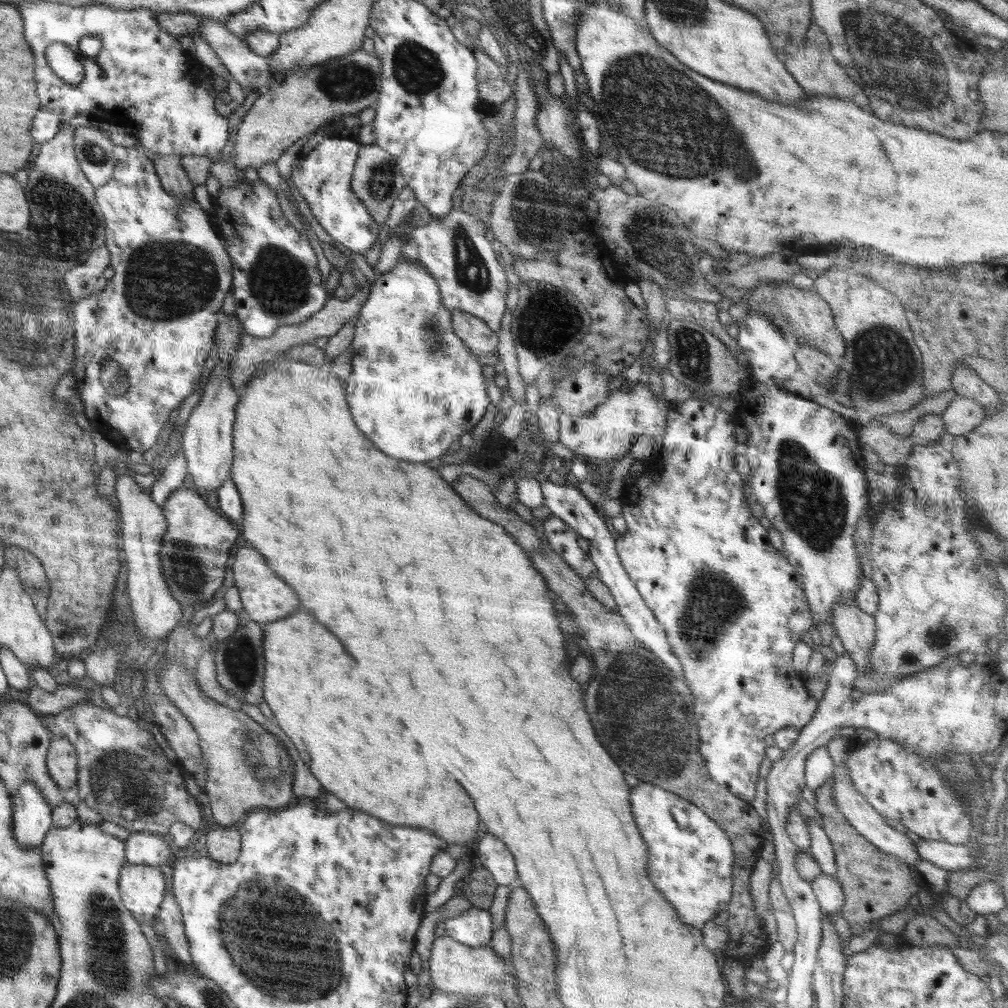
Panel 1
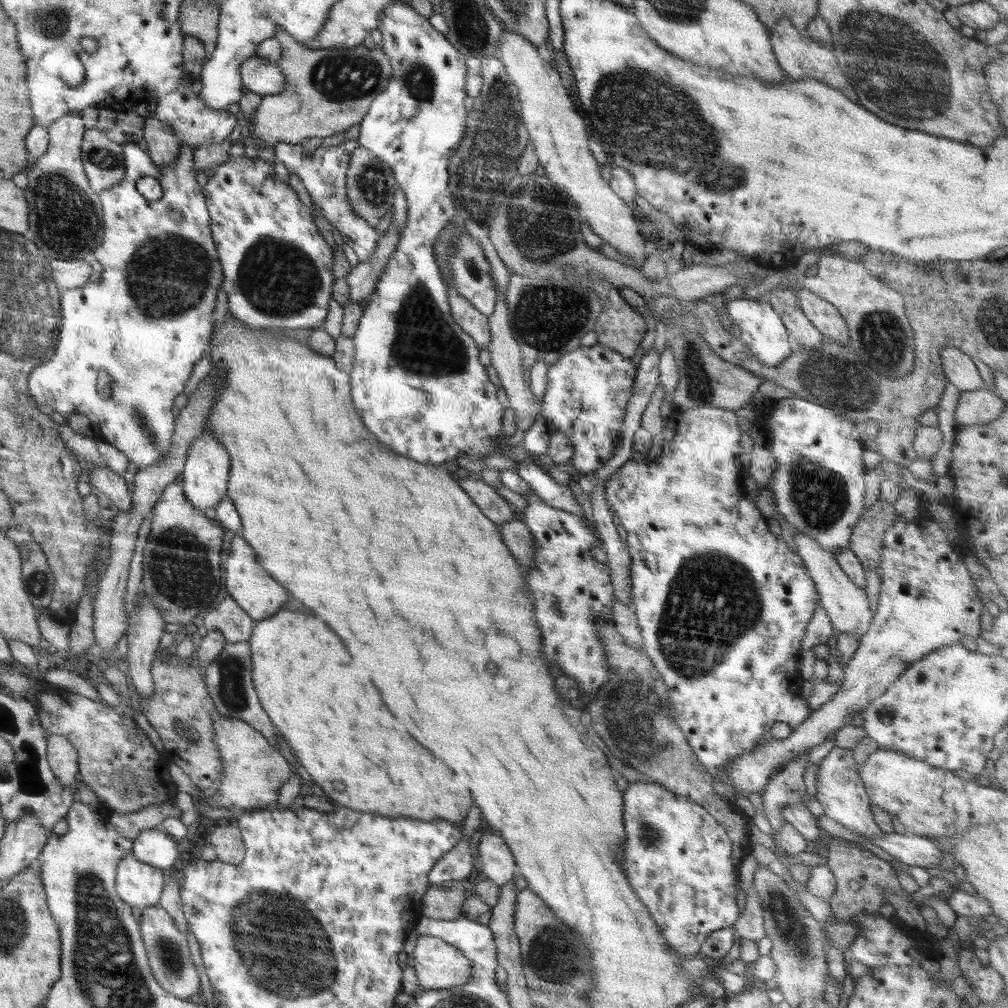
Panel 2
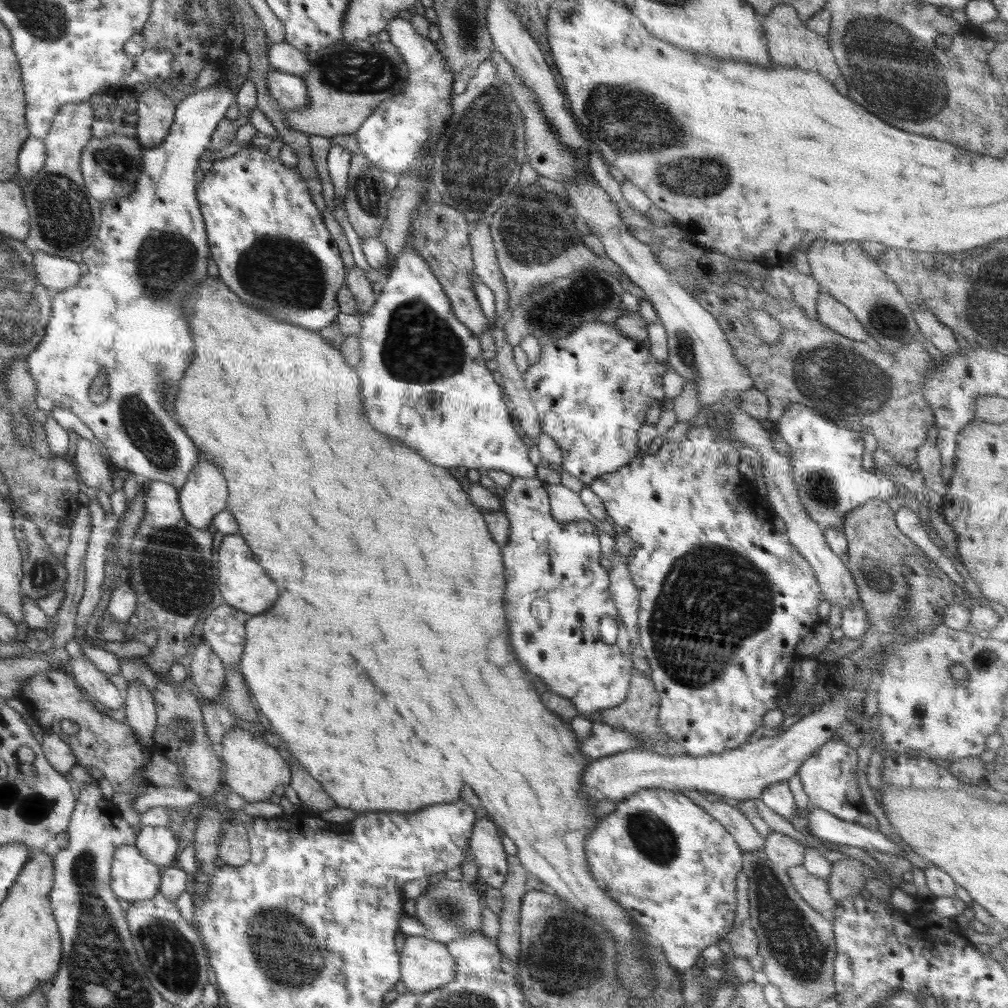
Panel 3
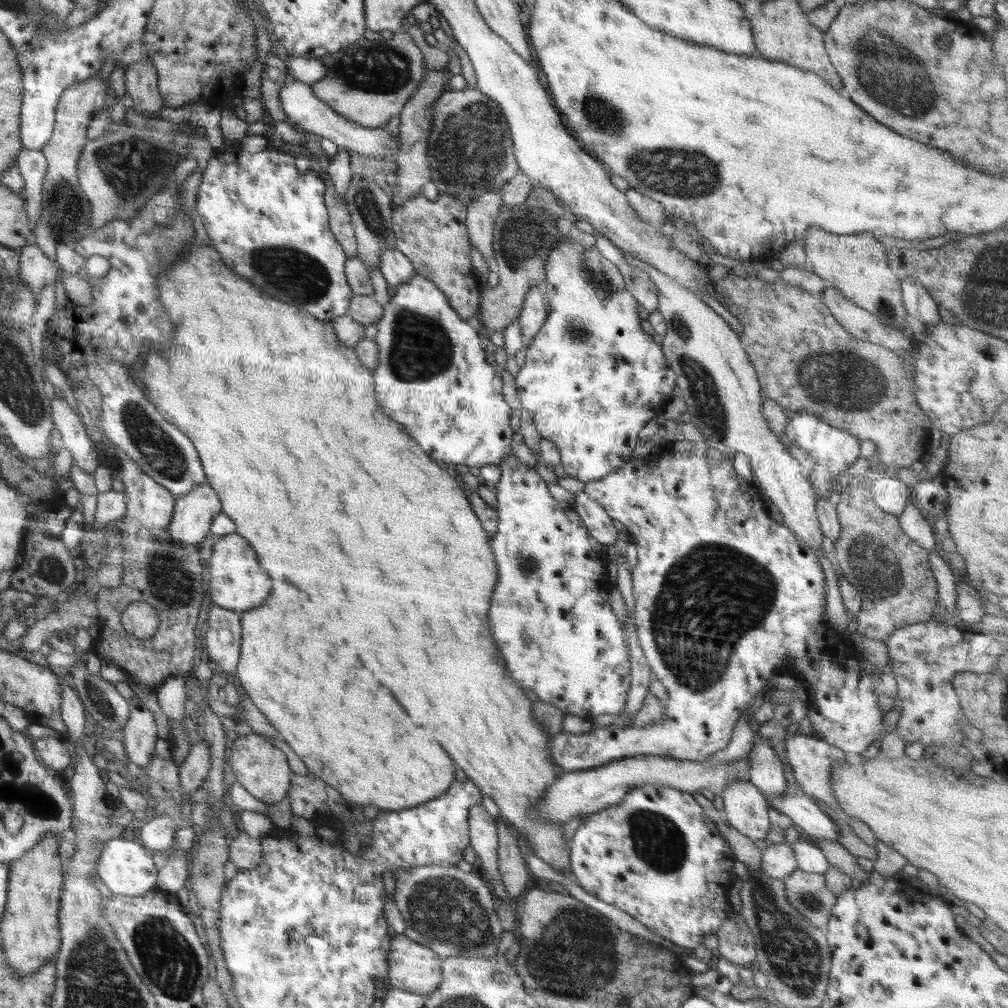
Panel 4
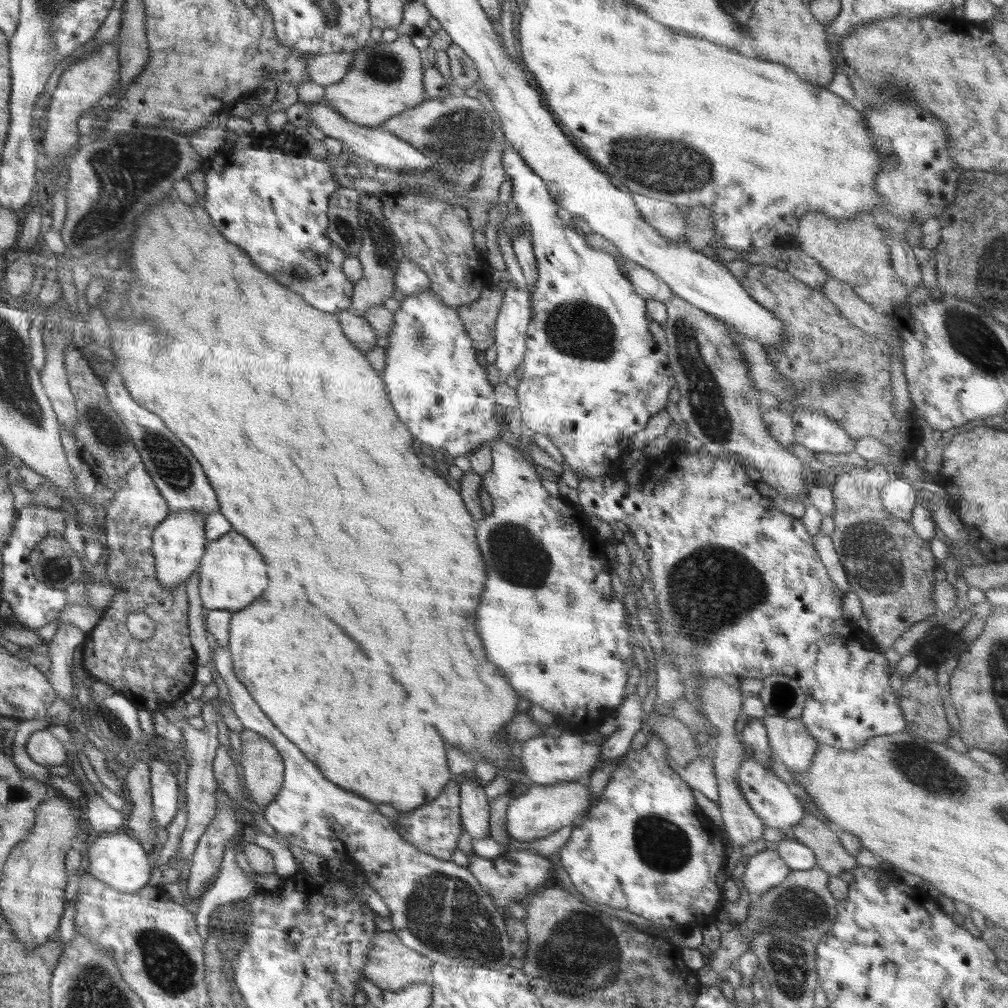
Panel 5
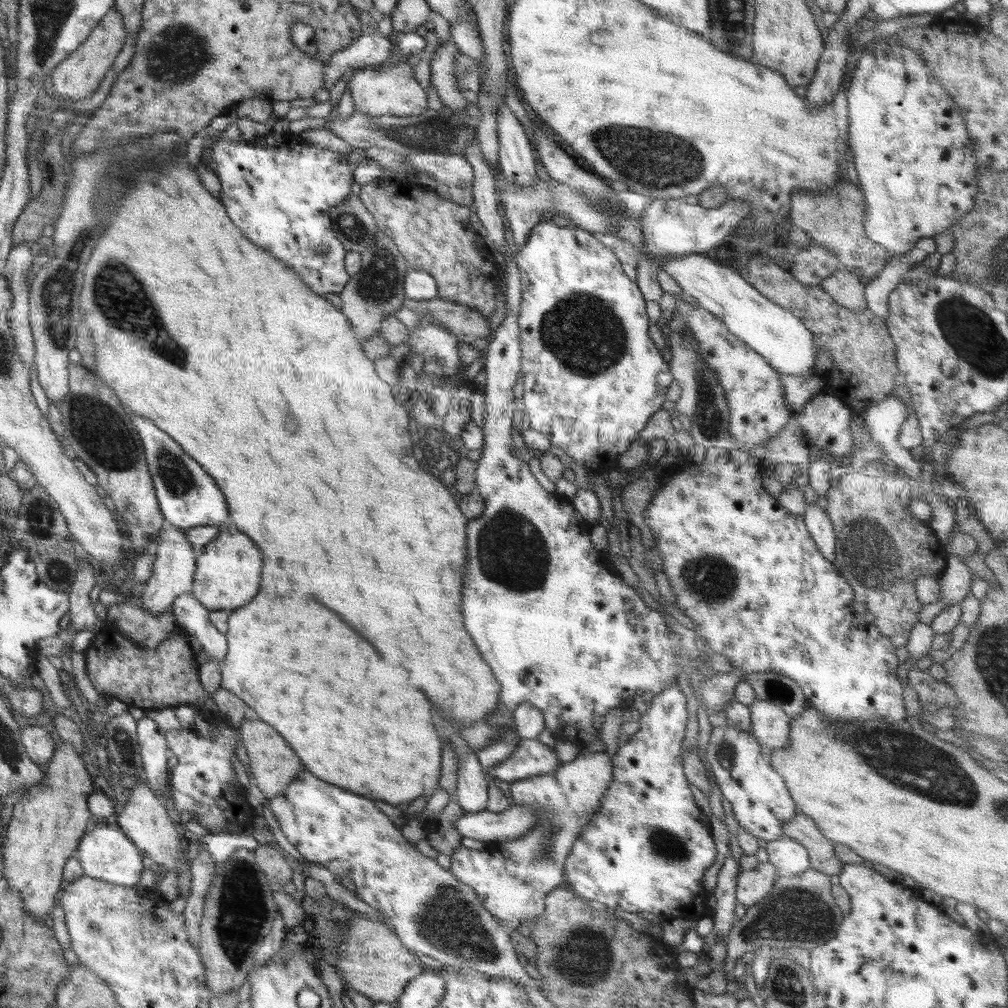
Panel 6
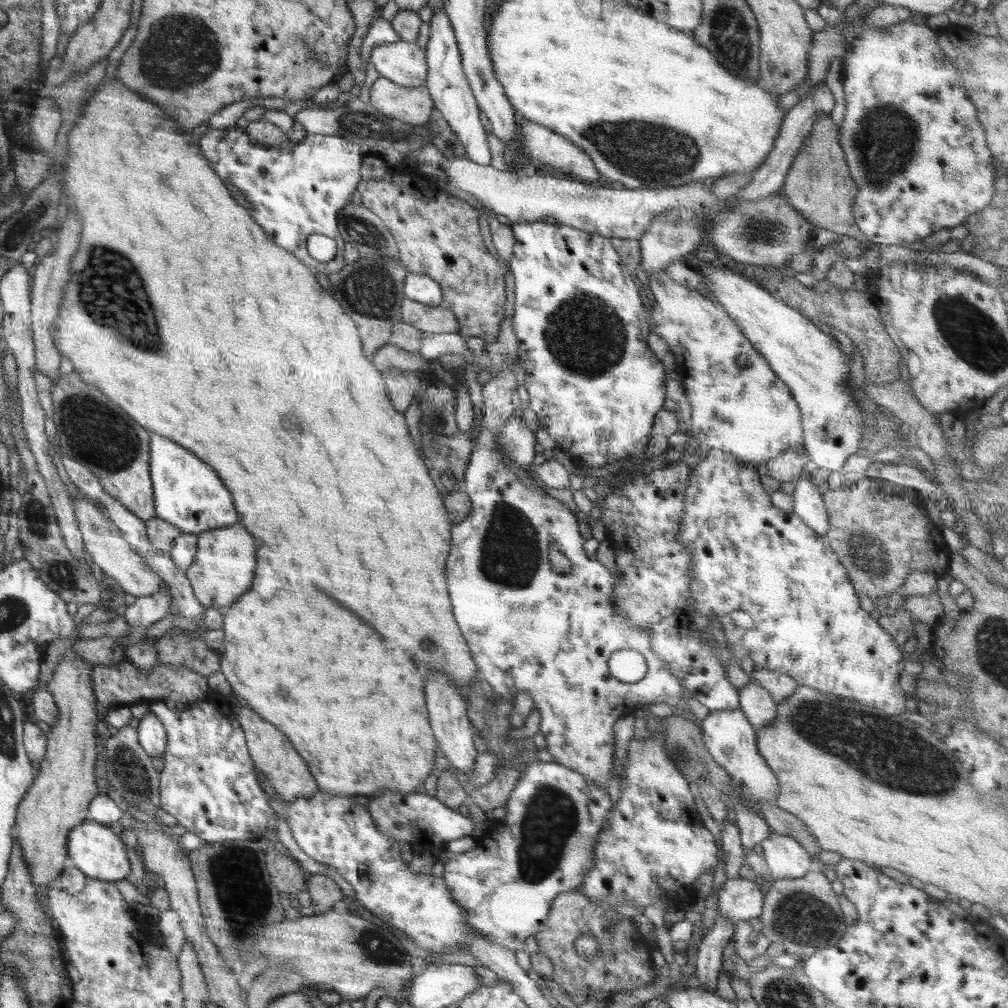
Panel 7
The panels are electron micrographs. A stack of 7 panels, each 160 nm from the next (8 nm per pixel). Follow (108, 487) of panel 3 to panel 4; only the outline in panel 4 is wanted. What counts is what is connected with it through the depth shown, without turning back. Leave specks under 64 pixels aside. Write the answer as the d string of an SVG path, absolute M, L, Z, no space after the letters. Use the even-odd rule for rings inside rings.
M64 397L52 400L52 413L63 448L70 451L73 462L92 474L100 465L98 450L89 439L81 420Z

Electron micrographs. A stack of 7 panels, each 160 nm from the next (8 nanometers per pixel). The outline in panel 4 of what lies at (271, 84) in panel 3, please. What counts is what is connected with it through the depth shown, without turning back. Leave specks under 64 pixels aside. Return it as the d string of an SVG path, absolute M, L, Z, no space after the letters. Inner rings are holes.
M297 79L288 80L280 89L280 100L291 123L298 123L304 131L332 140L340 148L353 153L358 152L362 156L375 156L378 163L380 163L381 154L391 152L390 160L394 160L395 154L399 151L399 140L389 130L382 130L380 127L364 128L346 120L344 116L336 114L323 100L320 100L307 83Z

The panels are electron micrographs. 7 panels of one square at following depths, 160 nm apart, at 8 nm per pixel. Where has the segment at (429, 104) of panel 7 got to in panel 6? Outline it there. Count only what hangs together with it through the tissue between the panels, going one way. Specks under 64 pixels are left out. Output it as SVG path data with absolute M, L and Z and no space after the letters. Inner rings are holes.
M397 62L396 65L382 67L371 66L354 72L346 85L350 90L354 102L354 110L364 116L395 115L398 117L410 117L420 115L428 109L426 89L422 88L415 80L413 64L409 62Z

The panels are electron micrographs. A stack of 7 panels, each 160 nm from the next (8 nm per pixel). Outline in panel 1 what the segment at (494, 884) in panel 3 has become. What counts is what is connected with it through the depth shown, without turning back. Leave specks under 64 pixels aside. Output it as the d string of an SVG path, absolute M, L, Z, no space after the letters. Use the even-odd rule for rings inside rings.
M486 836L476 846L476 858L480 859L481 866L492 874L498 885L512 887L517 884L515 858L502 840Z

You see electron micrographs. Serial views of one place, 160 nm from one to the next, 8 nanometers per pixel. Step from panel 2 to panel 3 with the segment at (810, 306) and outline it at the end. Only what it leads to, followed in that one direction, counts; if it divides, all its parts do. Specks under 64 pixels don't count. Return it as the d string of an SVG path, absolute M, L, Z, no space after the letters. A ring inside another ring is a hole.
M821 292L816 301L817 318L820 324L835 330L837 334L858 340L858 342L870 341L870 334L866 327L854 316L854 313L827 292Z

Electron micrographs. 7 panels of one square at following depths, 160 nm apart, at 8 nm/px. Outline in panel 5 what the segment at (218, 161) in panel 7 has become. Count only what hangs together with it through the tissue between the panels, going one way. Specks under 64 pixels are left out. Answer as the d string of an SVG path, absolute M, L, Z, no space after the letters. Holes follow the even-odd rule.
M274 148L247 149L248 152L228 156L222 170L205 172L207 193L202 204L206 212L228 242L248 252L260 270L274 276L278 282L282 282L282 286L299 294L309 305L334 314L348 309L353 284L342 270L346 256L338 244L328 238L328 201L340 188L340 184L334 180L330 165L324 159L316 160L312 155L308 156L308 152L306 156L286 156L282 150Z

